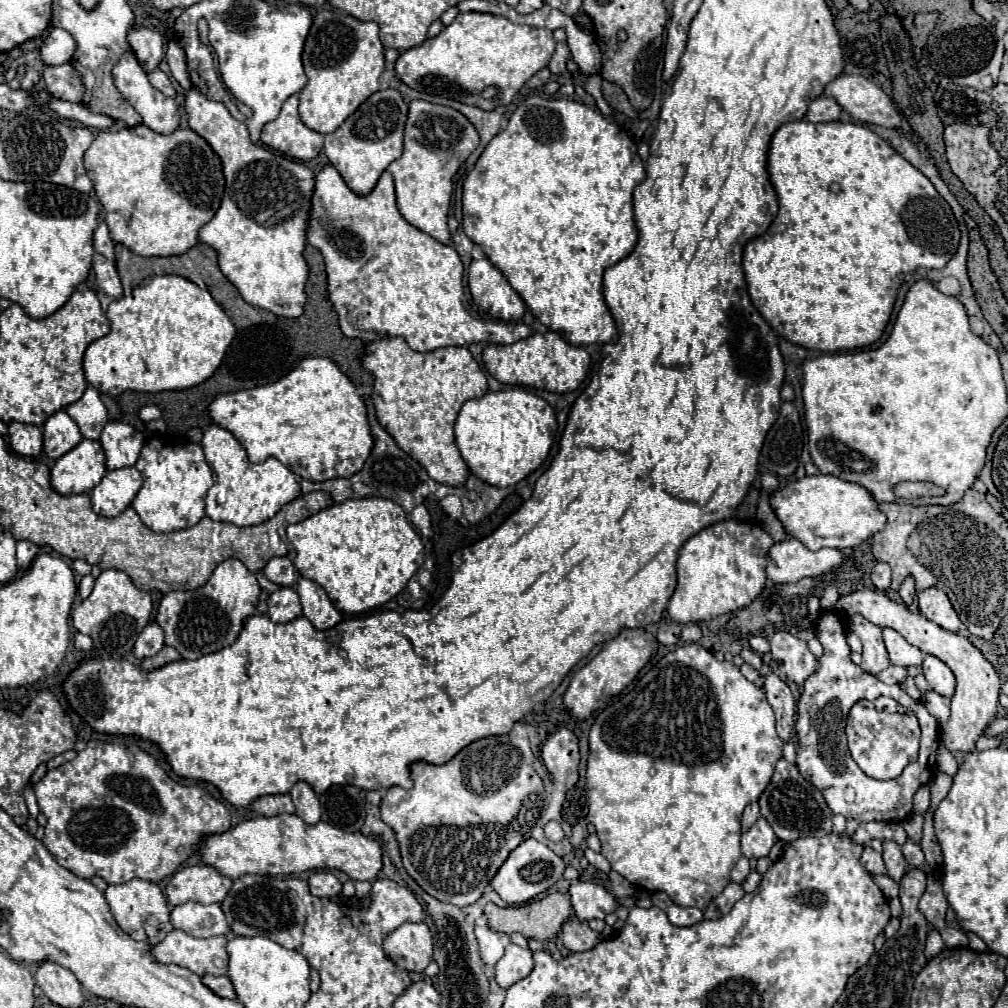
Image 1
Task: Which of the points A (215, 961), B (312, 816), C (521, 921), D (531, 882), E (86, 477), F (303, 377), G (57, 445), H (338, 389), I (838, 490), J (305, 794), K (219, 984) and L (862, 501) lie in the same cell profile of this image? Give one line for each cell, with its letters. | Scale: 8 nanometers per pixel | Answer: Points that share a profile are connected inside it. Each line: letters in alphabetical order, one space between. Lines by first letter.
A
B J
C
D
E
F H
G
I L
K

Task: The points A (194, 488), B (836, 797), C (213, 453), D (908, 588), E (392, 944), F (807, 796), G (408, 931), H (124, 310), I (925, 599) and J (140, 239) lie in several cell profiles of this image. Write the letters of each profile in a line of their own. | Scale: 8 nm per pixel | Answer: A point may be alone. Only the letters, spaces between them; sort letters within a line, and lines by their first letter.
A
B
C
D
E G
F
H
I
J

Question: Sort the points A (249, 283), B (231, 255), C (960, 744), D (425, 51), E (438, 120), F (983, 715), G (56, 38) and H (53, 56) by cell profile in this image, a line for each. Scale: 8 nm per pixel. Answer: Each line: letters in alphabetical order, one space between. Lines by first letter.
A B
C F
D
E
G H

